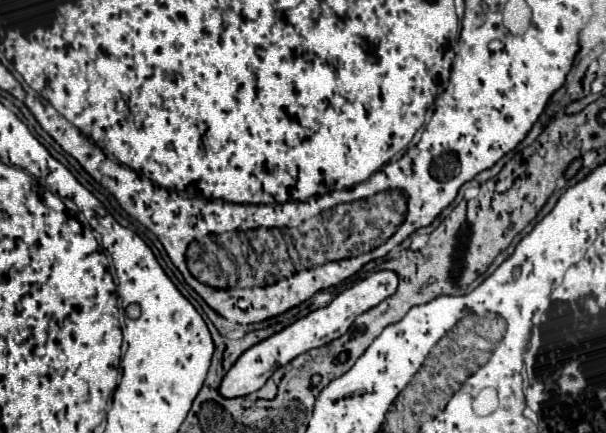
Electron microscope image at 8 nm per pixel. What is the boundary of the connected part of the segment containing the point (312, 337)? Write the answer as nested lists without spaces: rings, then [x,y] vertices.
[[[378,270],[370,276],[366,276],[364,280],[356,282],[354,286],[350,286],[350,290],[344,290],[342,294],[338,294],[328,306],[310,312],[308,316],[304,316],[304,318],[296,320],[294,324],[290,324],[288,328],[280,330],[278,334],[274,334],[274,336],[262,340],[260,344],[252,346],[250,350],[246,350],[222,378],[220,394],[224,398],[242,398],[242,396],[248,396],[248,394],[260,390],[276,368],[288,364],[290,360],[294,360],[298,354],[302,354],[306,350],[312,350],[312,348],[318,348],[318,346],[324,346],[324,344],[336,340],[350,328],[350,324],[354,322],[354,318],[358,314],[374,308],[384,298],[392,296],[396,292],[396,288],[398,288],[398,274],[394,270]]]

